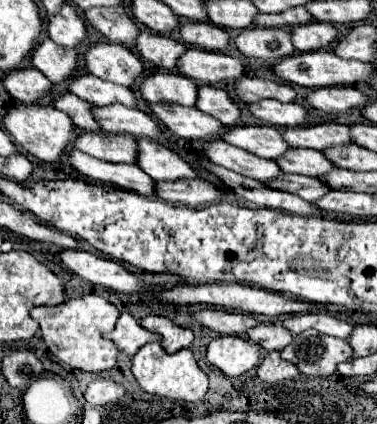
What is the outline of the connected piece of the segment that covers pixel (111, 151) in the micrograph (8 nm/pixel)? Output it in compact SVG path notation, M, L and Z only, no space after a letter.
M81 133L75 137L73 145L101 161L111 163L135 163L137 149L135 141L129 135L109 135L109 133Z

